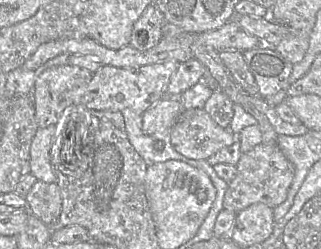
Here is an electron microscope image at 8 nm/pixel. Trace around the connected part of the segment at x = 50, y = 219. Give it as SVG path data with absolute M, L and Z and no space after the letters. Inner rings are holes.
M38 180L25 196L25 200L28 203L29 212L34 216L38 217L39 219L41 219L51 230L66 227L59 225L59 216L62 210L62 196L60 189L56 183L45 183L43 181Z

